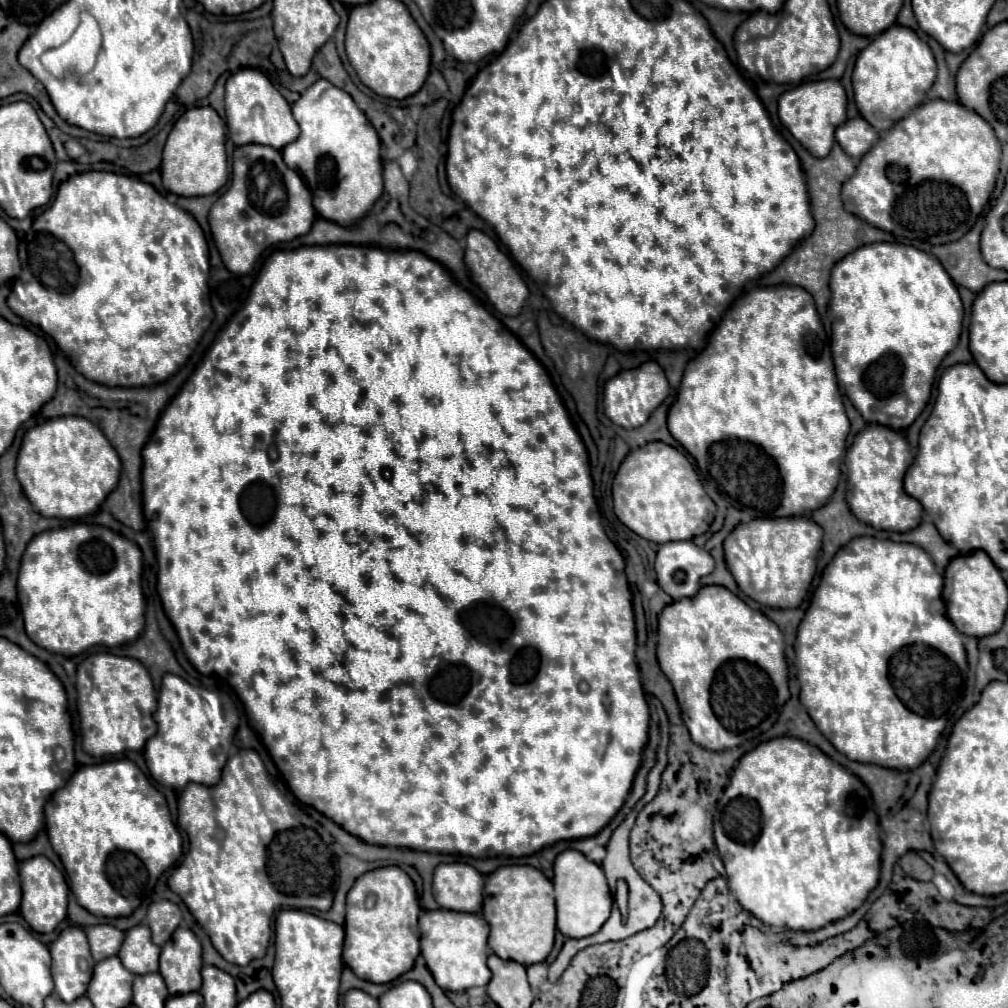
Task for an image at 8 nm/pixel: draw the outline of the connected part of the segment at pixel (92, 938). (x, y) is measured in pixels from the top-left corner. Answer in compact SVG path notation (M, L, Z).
M99 924L99 926L89 926L85 928L87 938L89 938L89 946L91 946L91 954L95 958L95 962L101 962L109 956L117 956L119 946L123 944L125 934L121 930L117 930L115 926L109 924Z

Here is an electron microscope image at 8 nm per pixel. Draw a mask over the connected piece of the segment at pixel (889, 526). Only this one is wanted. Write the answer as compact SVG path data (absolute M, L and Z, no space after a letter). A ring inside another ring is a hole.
M871 424L855 436L845 456L847 504L861 522L891 532L907 532L921 522L923 506L903 490L903 476L911 460L909 444L897 430Z

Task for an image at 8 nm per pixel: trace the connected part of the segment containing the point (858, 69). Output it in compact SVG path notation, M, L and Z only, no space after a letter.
M891 26L879 34L859 56L853 70L855 104L863 118L877 130L889 130L895 122L905 118L915 106L925 100L927 90L933 86L937 74L931 48L905 26Z

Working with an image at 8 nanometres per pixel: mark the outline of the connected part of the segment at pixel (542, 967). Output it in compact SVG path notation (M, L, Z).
M539 962L533 966L527 966L527 976L529 976L531 988L539 988L547 980L547 964Z

